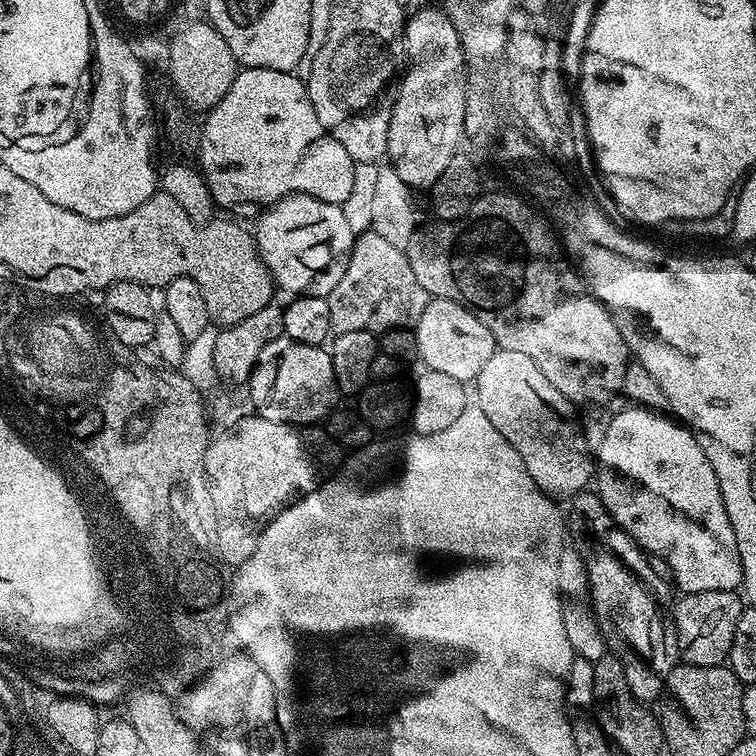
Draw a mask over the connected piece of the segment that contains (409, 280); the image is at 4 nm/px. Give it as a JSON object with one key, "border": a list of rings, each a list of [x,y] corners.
{"border":[[[366,231],[353,239],[346,274],[342,274],[338,286],[330,290],[326,299],[333,333],[366,330],[379,334],[391,328],[415,326],[422,318],[422,310],[426,310],[430,297],[418,283],[407,251],[390,245],[381,235]]]}

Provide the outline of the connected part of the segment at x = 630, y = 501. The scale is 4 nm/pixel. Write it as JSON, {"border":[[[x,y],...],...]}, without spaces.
{"border":[[[639,406],[627,407],[628,408],[622,409],[620,413],[617,411],[615,415],[613,415],[612,421],[610,422],[610,426],[606,430],[606,438],[605,440],[602,441],[602,446],[600,448],[595,449],[594,452],[594,464],[595,467],[598,469],[598,484],[600,480],[600,488],[598,487],[598,495],[600,501],[603,502],[603,504],[606,506],[608,515],[612,517],[612,521],[614,521],[615,524],[618,525],[618,527],[620,527],[622,531],[625,532],[626,535],[632,537],[632,539],[636,541],[637,545],[639,545],[639,547],[643,549],[645,553],[651,554],[653,557],[661,556],[661,558],[664,559],[665,566],[668,567],[670,571],[672,571],[673,577],[671,576],[671,579],[674,581],[674,584],[675,584],[674,579],[676,579],[676,584],[678,587],[680,587],[679,591],[681,593],[701,592],[702,590],[739,589],[744,582],[744,567],[742,566],[742,558],[738,554],[738,538],[734,538],[734,526],[730,526],[730,518],[726,514],[726,506],[722,502],[722,490],[718,486],[718,478],[714,474],[714,466],[710,466],[710,458],[708,457],[708,455],[704,453],[704,448],[701,446],[696,433],[693,432],[691,428],[677,422],[675,419],[669,418],[669,420],[667,420],[667,418],[664,417],[664,414],[661,414],[659,411],[653,410],[651,408],[642,408]]]}

